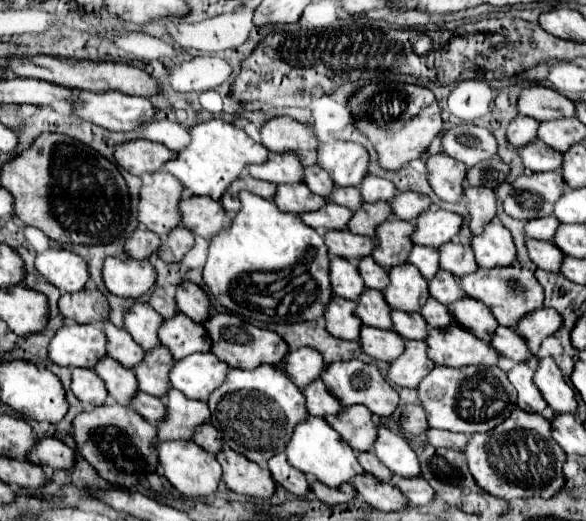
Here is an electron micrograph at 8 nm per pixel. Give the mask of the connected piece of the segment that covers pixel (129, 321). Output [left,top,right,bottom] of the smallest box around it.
[123,302,163,350]

